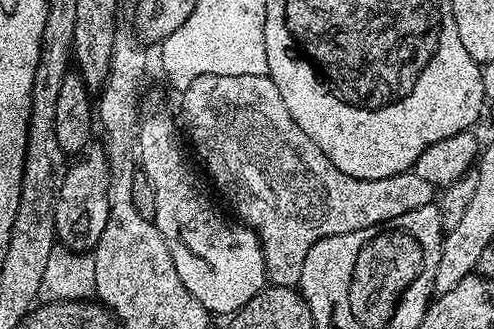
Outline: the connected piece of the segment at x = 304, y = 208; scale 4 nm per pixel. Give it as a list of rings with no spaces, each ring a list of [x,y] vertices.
[[[267,74],[262,76],[198,76],[182,92],[180,110],[184,113],[184,126],[188,129],[191,149],[204,165],[203,173],[212,177],[211,185],[224,193],[224,198],[236,209],[235,217],[249,226],[258,236],[264,253],[264,272],[267,281],[274,286],[299,287],[302,264],[306,252],[326,236],[338,236],[346,232],[358,232],[362,228],[377,226],[379,222],[402,216],[402,212],[414,212],[414,208],[433,205],[437,187],[432,186],[415,172],[395,174],[382,180],[358,180],[346,176],[294,124],[274,80]]]

